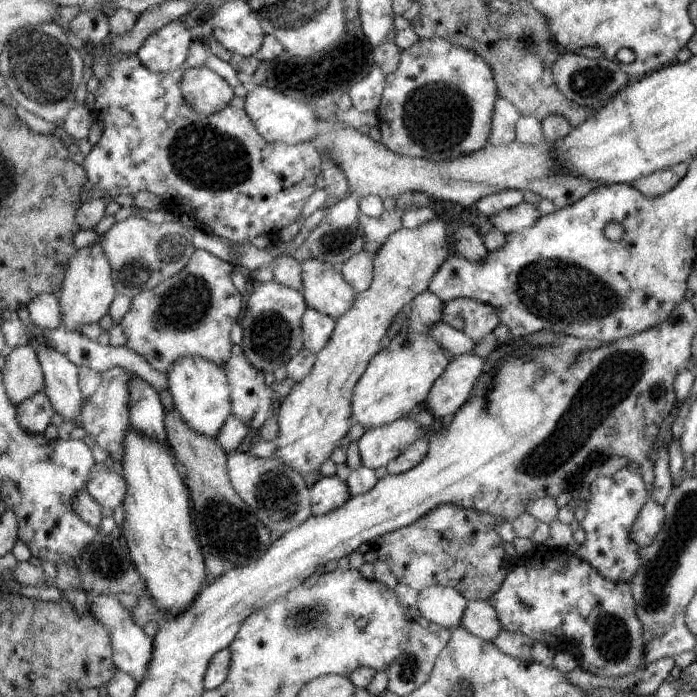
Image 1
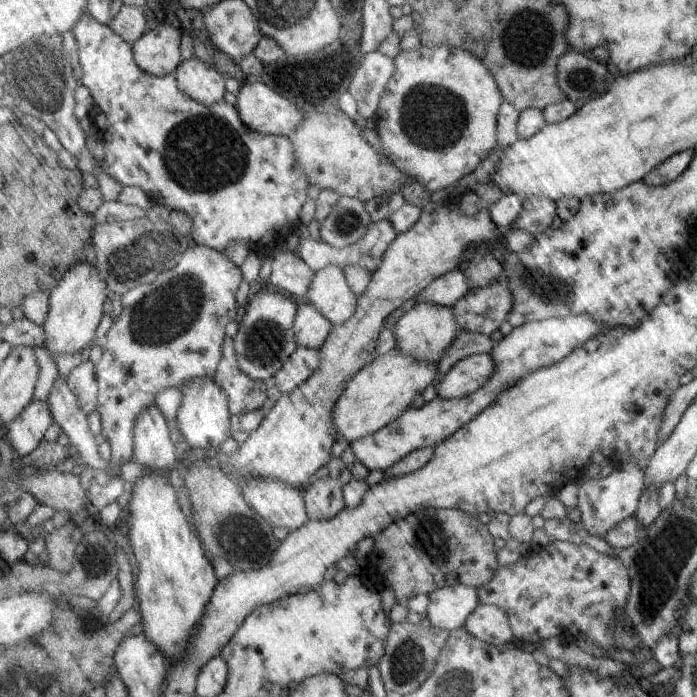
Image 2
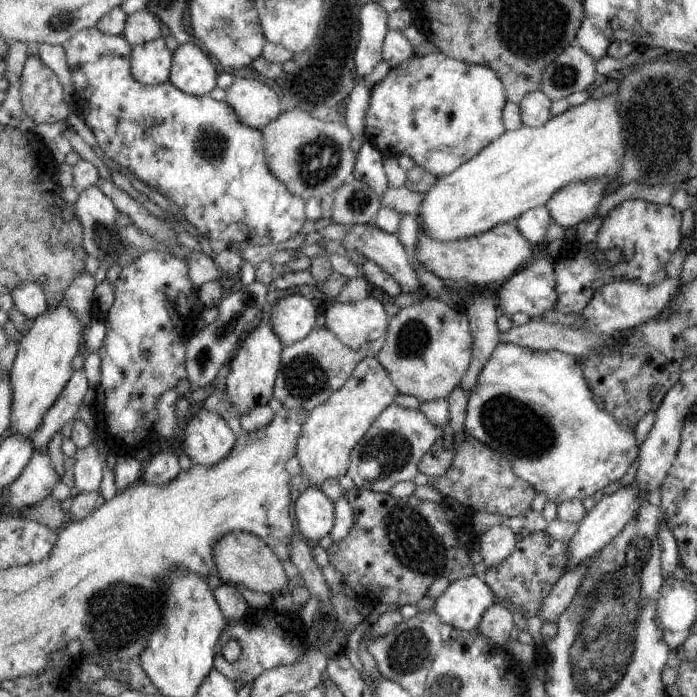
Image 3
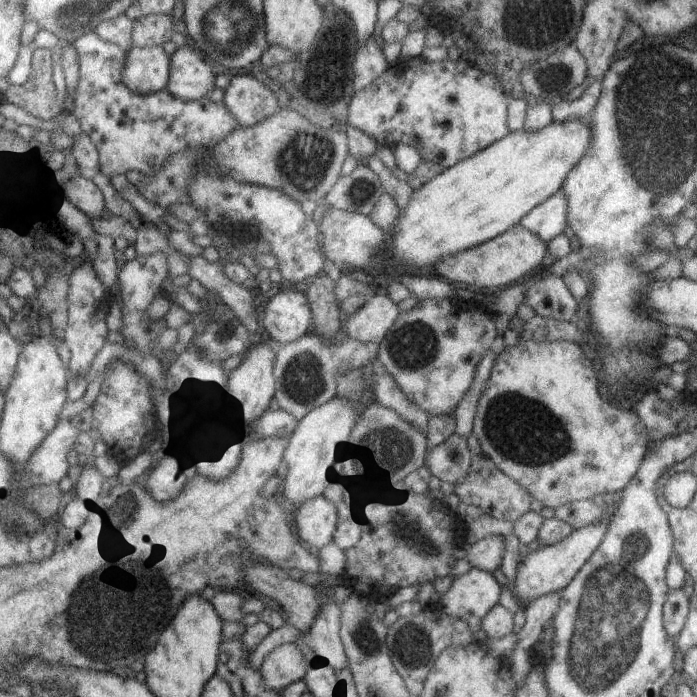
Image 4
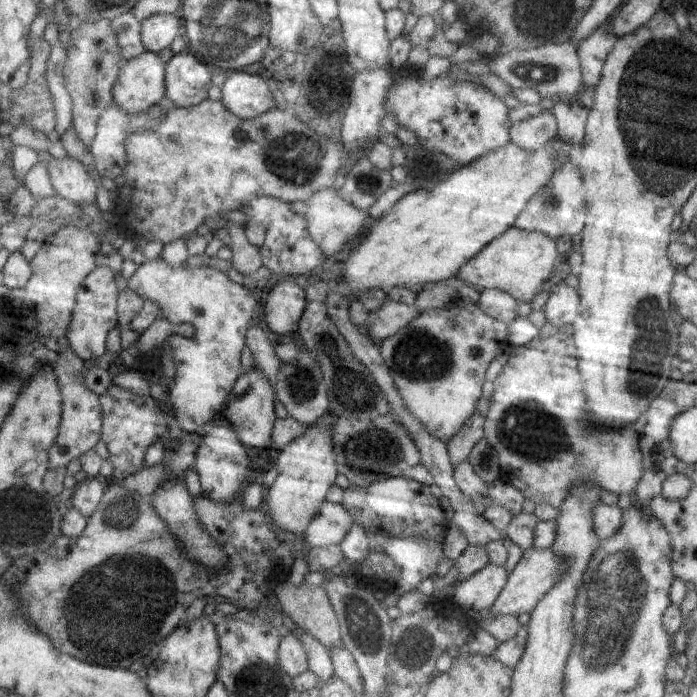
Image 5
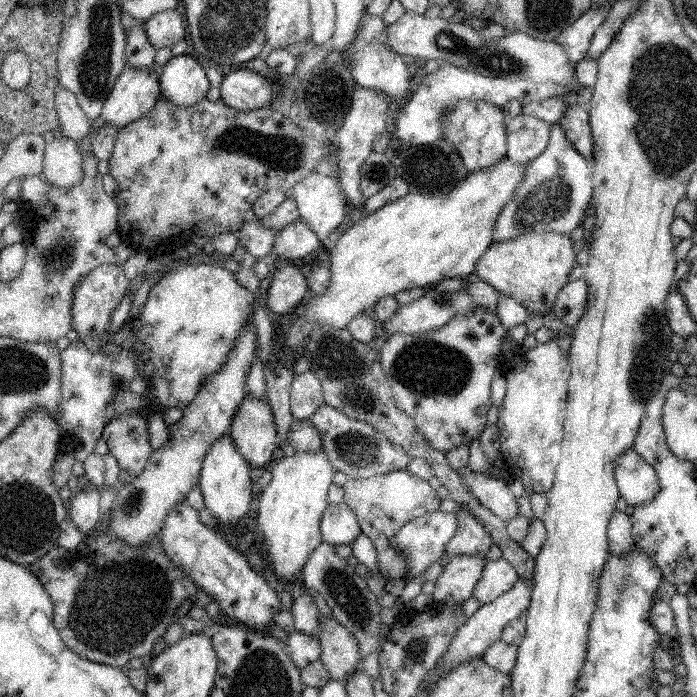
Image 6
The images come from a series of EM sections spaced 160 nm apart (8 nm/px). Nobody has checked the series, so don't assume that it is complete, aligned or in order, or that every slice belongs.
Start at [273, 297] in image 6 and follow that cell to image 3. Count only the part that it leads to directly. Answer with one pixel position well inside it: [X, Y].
[294, 317]

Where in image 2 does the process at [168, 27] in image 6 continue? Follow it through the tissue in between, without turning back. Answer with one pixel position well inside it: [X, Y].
[132, 24]

